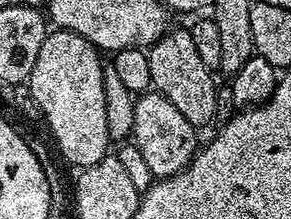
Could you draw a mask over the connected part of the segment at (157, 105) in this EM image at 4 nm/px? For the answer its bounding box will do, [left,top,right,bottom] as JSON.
[131,91,199,179]

